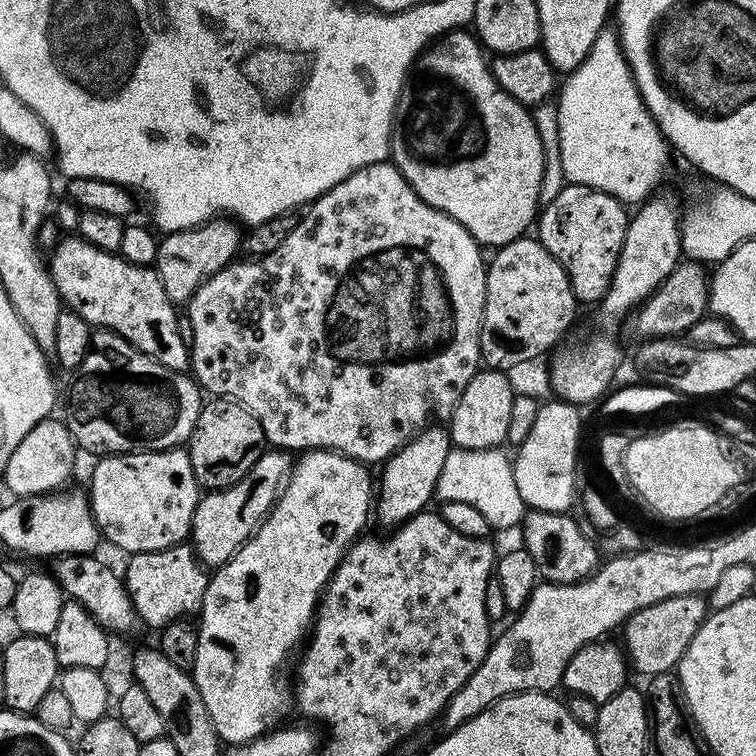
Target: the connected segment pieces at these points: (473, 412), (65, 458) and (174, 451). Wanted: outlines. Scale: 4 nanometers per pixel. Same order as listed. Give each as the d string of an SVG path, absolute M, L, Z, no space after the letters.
M481 370L462 390L450 421L452 443L457 448L482 450L500 448L507 441L510 430L510 406L514 406L517 393L508 381L509 373L504 370Z
M49 418L38 422L18 446L14 446L14 454L10 454L10 462L6 462L6 470L2 474L4 484L13 493L13 497L46 496L59 492L72 476L72 467L76 464L78 445L72 439L67 423L63 419Z
M183 447L167 448L161 452L118 452L104 454L92 468L92 485L86 488L89 504L100 527L101 537L109 540L124 554L133 552L153 552L183 544L192 531L194 510L199 502L202 489L196 482L191 460Z

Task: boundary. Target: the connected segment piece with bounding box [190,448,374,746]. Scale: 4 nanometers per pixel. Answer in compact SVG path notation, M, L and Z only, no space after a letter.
M326 448L308 450L303 453L301 460L297 459L292 465L292 471L283 485L282 491L276 498L276 504L272 507L266 519L260 523L259 528L252 533L252 537L244 543L236 553L229 558L221 568L211 573L204 601L198 613L198 658L194 658L194 666L191 668L192 680L198 686L198 694L202 694L202 702L206 702L206 710L210 710L210 722L214 722L214 730L225 745L245 744L263 736L277 723L276 719L290 708L290 684L280 677L280 671L284 663L305 643L309 635L313 619L316 614L316 606L324 595L324 587L328 585L328 579L334 574L334 570L340 564L340 559L356 543L358 537L365 531L364 523L370 520L370 509L374 504L374 476L359 460L352 460L341 452L333 452Z

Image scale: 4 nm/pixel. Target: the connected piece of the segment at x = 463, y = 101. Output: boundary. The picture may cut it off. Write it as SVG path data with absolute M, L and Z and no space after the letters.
M471 31L447 32L416 57L396 103L390 160L422 202L457 220L481 246L499 246L519 240L537 219L541 207L542 141L531 111L498 86L489 57Z

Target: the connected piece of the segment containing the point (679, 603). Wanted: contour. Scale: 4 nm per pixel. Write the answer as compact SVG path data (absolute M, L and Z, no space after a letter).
M682 594L674 598L666 598L662 602L654 602L642 610L638 610L622 625L624 640L622 648L626 659L633 669L636 668L645 678L651 678L663 672L673 671L680 659L686 654L694 634L704 625L710 608L704 605L705 597L697 594Z

